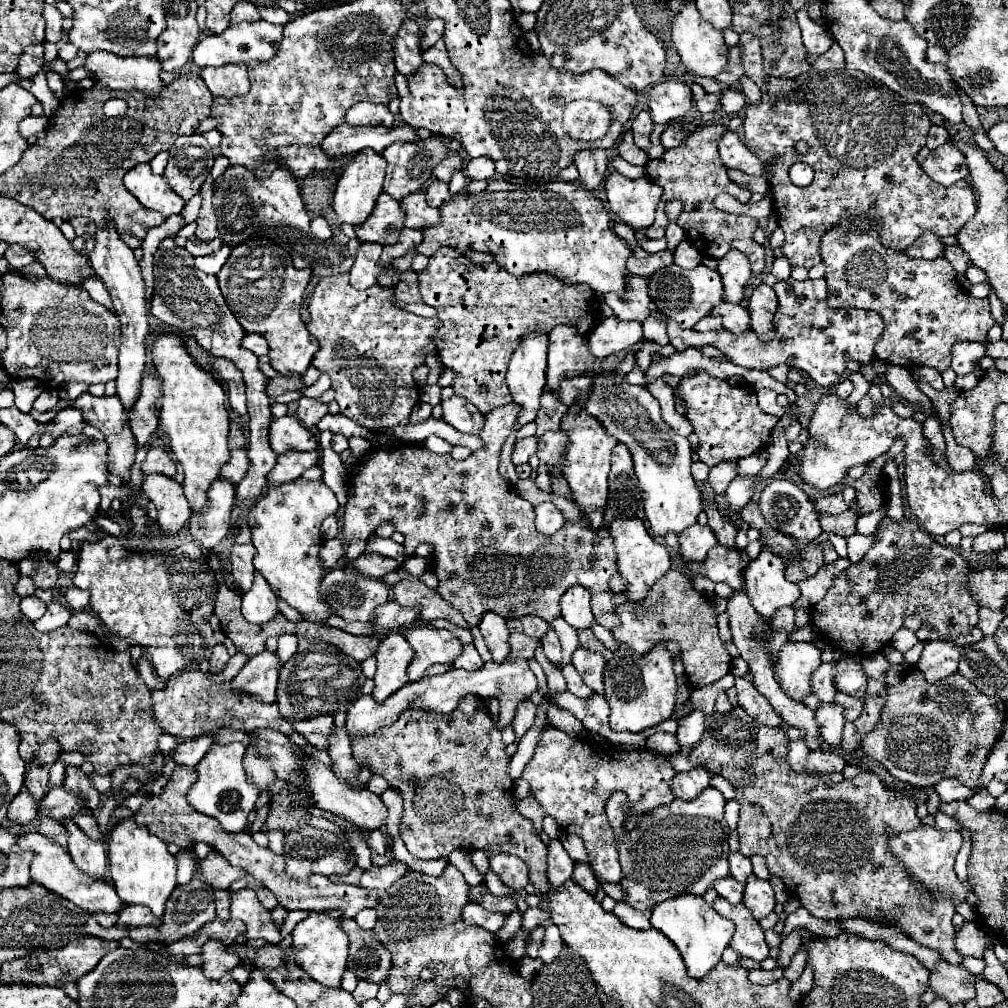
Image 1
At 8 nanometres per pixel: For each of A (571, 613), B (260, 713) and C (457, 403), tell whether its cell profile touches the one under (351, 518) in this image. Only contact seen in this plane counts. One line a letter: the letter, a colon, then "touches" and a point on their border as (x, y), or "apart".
A: touches (559, 604)
B: apart
C: touches (483, 424)

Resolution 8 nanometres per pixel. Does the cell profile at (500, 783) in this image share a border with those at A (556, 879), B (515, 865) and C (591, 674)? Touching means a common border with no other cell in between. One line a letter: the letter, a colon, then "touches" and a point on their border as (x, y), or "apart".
A: touches (545, 868)
B: touches (518, 858)
C: apart

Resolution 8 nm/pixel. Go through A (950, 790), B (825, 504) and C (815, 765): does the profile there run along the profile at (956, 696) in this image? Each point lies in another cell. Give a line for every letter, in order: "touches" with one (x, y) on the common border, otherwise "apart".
A: touches (957, 779)
B: apart
C: apart

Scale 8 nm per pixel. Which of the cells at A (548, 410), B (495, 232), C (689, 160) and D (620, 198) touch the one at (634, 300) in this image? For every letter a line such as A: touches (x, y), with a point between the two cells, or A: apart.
A: apart
B: touches (616, 293)
C: apart
D: apart

